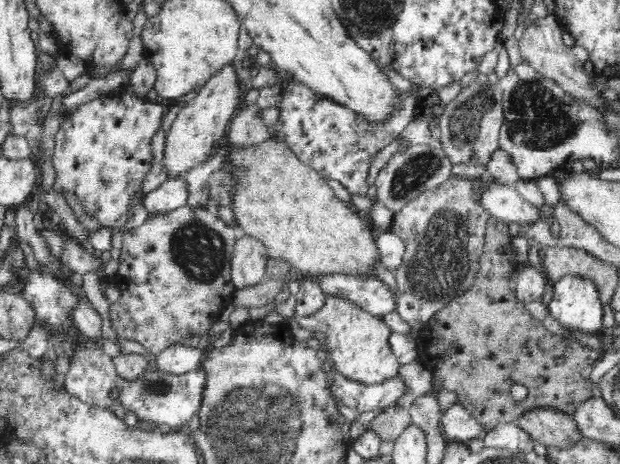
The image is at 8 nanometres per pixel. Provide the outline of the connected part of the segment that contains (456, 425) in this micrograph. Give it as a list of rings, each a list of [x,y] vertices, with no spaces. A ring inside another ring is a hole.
[[[452,406],[443,413],[441,427],[449,442],[468,443],[472,439],[484,437],[488,432],[475,417],[468,415],[468,412],[459,406]]]

